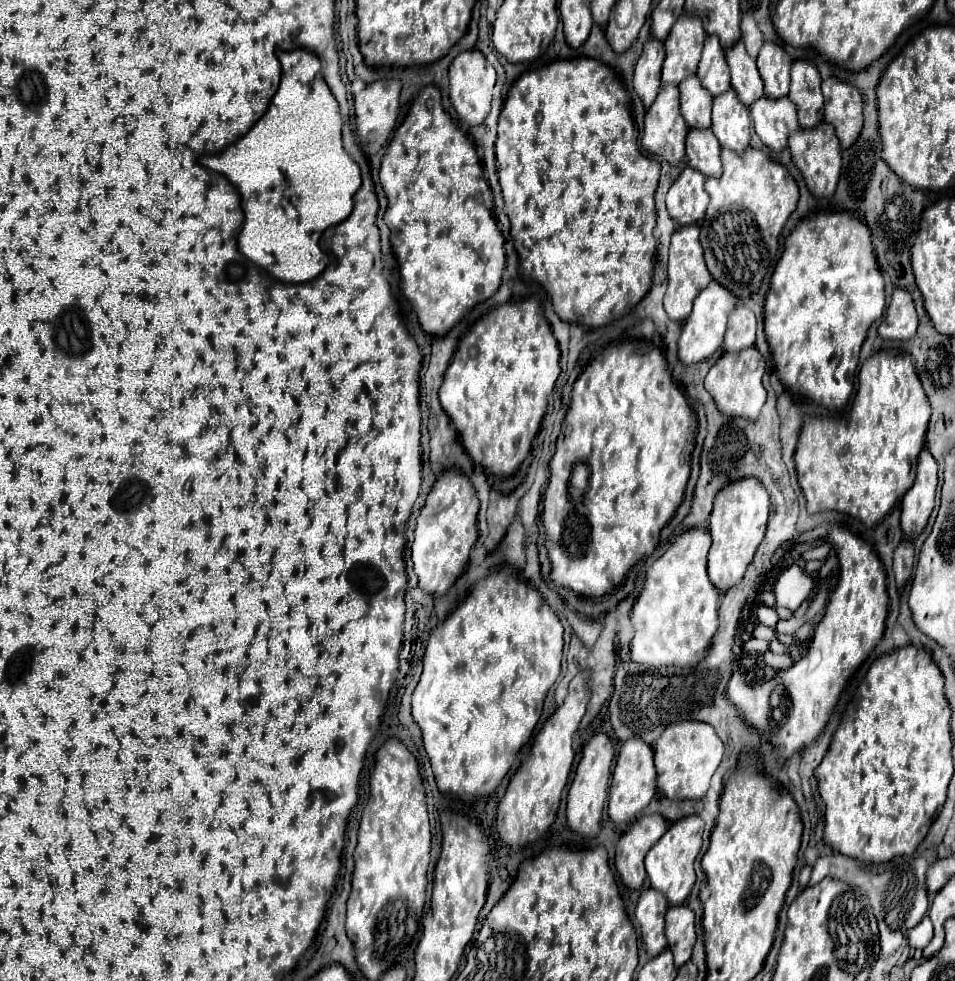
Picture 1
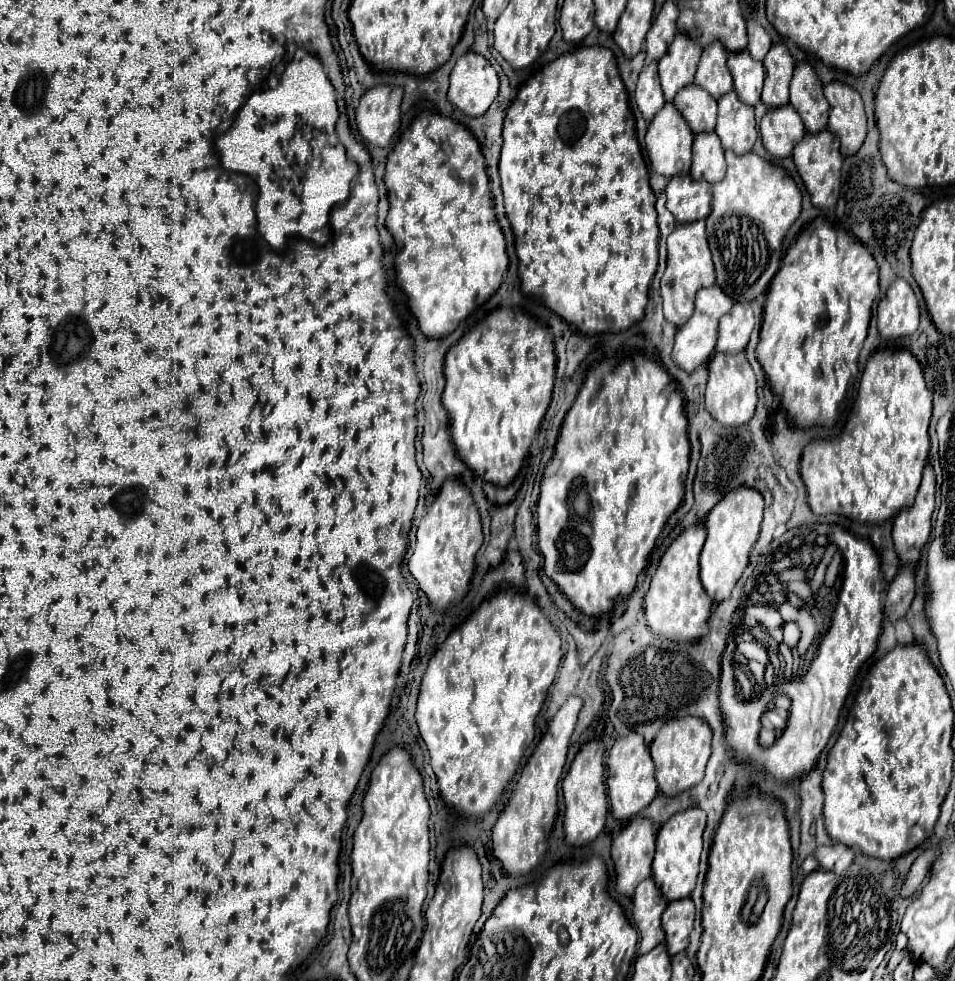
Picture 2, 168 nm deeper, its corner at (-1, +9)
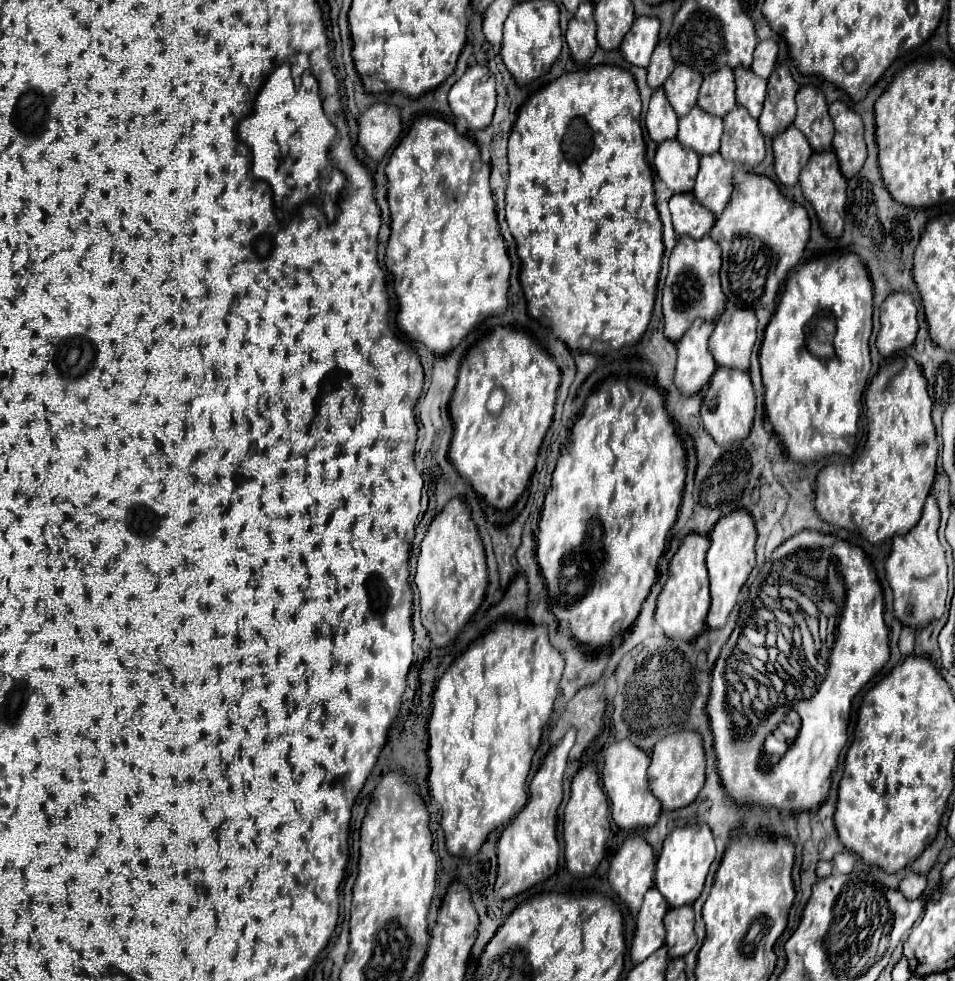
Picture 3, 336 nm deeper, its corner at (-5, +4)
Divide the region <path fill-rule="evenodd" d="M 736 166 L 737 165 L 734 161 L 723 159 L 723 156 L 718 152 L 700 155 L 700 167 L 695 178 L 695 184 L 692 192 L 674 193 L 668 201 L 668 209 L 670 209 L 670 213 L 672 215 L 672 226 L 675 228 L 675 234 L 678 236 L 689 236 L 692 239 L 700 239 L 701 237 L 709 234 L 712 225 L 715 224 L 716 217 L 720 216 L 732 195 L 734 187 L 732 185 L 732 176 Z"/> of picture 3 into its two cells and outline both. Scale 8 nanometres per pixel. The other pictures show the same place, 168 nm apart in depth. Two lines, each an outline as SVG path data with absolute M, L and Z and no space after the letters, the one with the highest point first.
M718 152L700 155L700 167L692 193L701 205L713 212L715 218L720 216L732 195L732 176L736 166L734 161L723 159Z
M674 193L668 201L672 215L672 226L678 236L689 236L700 239L709 234L715 224L715 215L707 206L697 201L695 194Z

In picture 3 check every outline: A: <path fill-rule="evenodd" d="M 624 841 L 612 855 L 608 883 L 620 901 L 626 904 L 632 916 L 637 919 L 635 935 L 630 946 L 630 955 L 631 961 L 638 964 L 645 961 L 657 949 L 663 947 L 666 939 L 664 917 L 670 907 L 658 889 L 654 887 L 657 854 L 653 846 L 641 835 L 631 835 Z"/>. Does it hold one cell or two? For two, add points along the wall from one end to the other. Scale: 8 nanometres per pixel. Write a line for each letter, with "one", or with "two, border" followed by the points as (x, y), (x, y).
A: two, border (653, 886), (644, 893), (636, 916)

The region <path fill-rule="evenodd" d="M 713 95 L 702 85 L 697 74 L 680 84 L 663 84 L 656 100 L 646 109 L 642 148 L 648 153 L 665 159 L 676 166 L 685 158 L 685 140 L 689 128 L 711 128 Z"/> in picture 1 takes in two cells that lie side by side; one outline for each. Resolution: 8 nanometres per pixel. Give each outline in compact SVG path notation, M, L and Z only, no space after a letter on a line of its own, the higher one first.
M697 74L679 84L680 111L689 128L711 128L713 95L702 85Z
M663 84L658 90L656 100L646 109L642 148L648 153L665 159L671 166L676 166L685 158L685 140L689 125L680 111L679 84Z

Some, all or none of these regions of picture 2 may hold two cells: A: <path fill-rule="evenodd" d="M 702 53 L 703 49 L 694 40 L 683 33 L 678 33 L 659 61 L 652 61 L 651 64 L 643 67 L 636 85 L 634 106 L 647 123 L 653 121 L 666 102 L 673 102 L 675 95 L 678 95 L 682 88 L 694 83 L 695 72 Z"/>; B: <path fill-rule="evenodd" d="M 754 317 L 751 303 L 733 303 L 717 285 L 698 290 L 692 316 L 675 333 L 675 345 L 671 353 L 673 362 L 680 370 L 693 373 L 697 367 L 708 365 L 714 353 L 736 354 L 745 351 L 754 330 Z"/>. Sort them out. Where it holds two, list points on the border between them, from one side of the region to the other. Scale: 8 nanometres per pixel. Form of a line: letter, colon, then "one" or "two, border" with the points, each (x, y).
A: two, border (658, 61), (657, 73), (663, 97), (666, 101)
B: two, border (734, 303), (732, 308), (718, 320), (714, 352)

